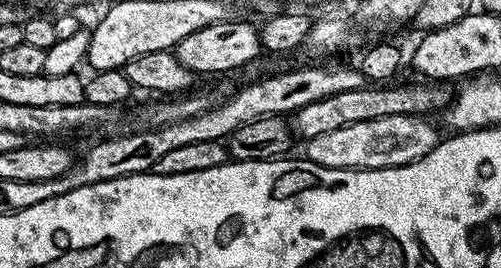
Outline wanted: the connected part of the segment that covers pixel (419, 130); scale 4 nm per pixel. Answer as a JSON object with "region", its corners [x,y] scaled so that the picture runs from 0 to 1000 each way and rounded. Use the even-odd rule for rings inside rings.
{"region":[[[810,425],[808,433],[760,433],[752,448],[719,448],[715,463],[689,463],[667,493],[641,493],[641,507],[611,519],[609,586],[641,627],[667,634],[758,634],[806,619],[840,597],[880,526],[874,500],[844,433]]]}

